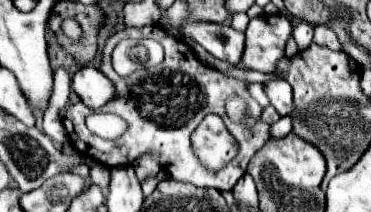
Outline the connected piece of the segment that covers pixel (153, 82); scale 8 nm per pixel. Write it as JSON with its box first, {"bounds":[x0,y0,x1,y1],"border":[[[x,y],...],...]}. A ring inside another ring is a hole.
{"bounds":[62,26,270,192],"border":[[[144,26],[144,30],[126,28],[126,30],[120,30],[120,32],[112,34],[106,40],[106,46],[102,50],[100,72],[104,72],[104,76],[110,78],[112,84],[114,84],[114,98],[102,110],[112,112],[112,114],[120,114],[120,118],[124,118],[128,122],[126,132],[116,140],[94,138],[92,132],[84,124],[84,114],[92,112],[84,102],[70,104],[66,108],[66,114],[64,114],[62,122],[66,126],[66,132],[68,132],[70,142],[74,144],[74,148],[82,156],[90,156],[90,158],[94,158],[96,162],[100,162],[104,166],[110,166],[110,168],[126,166],[126,164],[132,164],[136,158],[140,158],[144,152],[156,150],[162,156],[160,158],[162,168],[174,180],[190,182],[194,186],[212,186],[212,188],[216,188],[220,192],[226,192],[226,190],[232,190],[232,186],[244,176],[250,158],[270,138],[270,132],[268,132],[270,126],[268,124],[258,120],[254,126],[246,128],[240,122],[232,122],[228,118],[228,114],[226,114],[226,100],[230,96],[240,96],[240,98],[246,100],[246,106],[248,106],[246,114],[252,116],[252,118],[260,116],[262,106],[256,100],[250,98],[250,94],[246,90],[246,82],[236,82],[232,78],[226,78],[222,72],[218,72],[218,70],[214,70],[210,66],[204,66],[192,54],[192,48],[186,42],[170,36],[162,26]],[[122,38],[152,38],[152,40],[160,42],[164,46],[164,50],[166,50],[164,62],[150,68],[150,70],[134,72],[130,76],[118,76],[114,72],[114,68],[112,68],[112,58],[110,56],[112,56],[114,46]],[[208,114],[218,114],[224,120],[228,132],[236,138],[236,142],[240,146],[238,156],[230,164],[226,164],[222,170],[216,170],[216,172],[208,170],[206,166],[200,164],[198,156],[192,150],[192,142],[190,142],[192,132],[198,128],[202,118],[208,116]]]}

